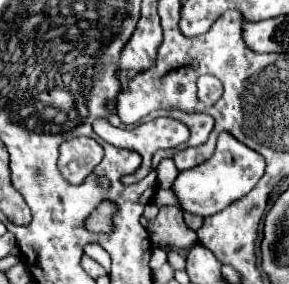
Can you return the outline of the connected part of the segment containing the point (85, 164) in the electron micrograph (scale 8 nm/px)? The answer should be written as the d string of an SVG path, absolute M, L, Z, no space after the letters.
M80 136L60 144L58 168L70 184L80 184L94 170L94 166L100 164L102 156L104 148L94 138Z

